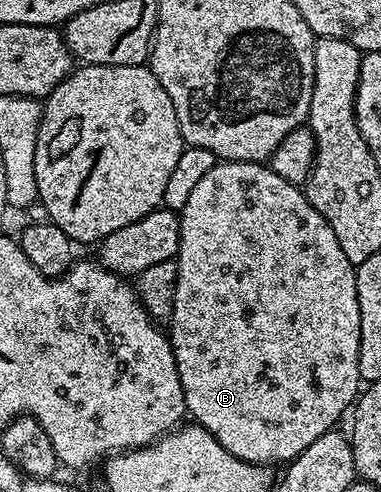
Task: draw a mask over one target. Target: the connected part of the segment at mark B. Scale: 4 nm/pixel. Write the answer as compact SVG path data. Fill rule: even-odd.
M219 160L196 183L188 203L178 213L180 243L178 244L178 274L176 275L176 299L168 322L170 346L176 359L180 383L186 400L186 412L197 424L203 425L215 439L236 459L251 461L253 465L273 466L274 461L289 463L300 456L304 447L316 443L320 435L331 432L342 417L342 412L355 404L360 393L360 299L356 291L356 266L344 255L336 231L328 227L328 219L312 207L305 192L299 186L280 179L269 164L256 161Z

